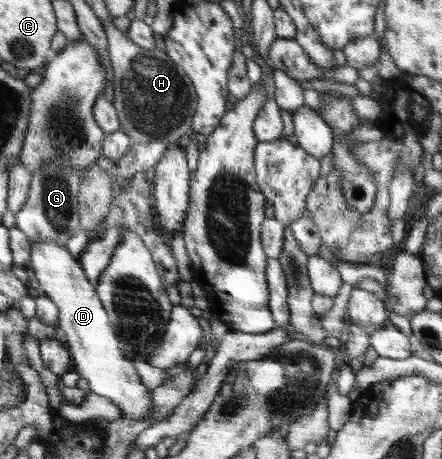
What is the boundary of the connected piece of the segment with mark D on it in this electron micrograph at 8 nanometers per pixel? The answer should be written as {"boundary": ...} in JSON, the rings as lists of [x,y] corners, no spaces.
{"boundary":[[[57,242],[30,244],[31,266],[39,281],[38,292],[44,292],[58,308],[58,326],[67,335],[68,350],[74,355],[75,368],[89,384],[91,393],[108,398],[120,408],[123,416],[144,420],[152,408],[151,389],[140,380],[133,363],[123,356],[101,299],[82,270],[82,264],[73,258],[66,246]]]}

